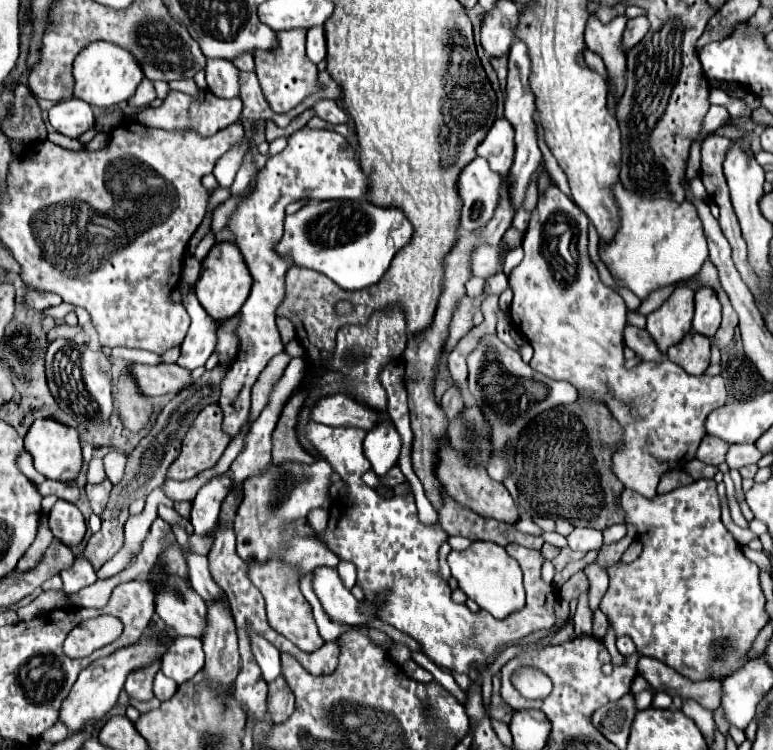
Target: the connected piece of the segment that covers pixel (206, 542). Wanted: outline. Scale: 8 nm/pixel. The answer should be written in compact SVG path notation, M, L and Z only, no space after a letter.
M193 535L191 537L191 547L201 553L201 555L207 555L209 549L211 549L211 543L213 543L213 535L211 537L199 537L199 535Z

